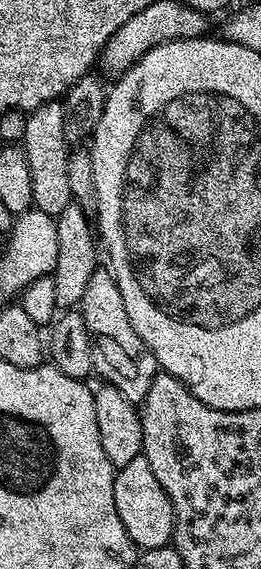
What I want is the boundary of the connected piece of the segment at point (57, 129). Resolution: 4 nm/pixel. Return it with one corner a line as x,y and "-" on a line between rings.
52,100
33,109
24,117
25,141
23,147
27,154
27,166
31,166
31,194
33,207
43,214
56,217
74,203
71,186
67,183
67,162
71,144
64,134
64,106

